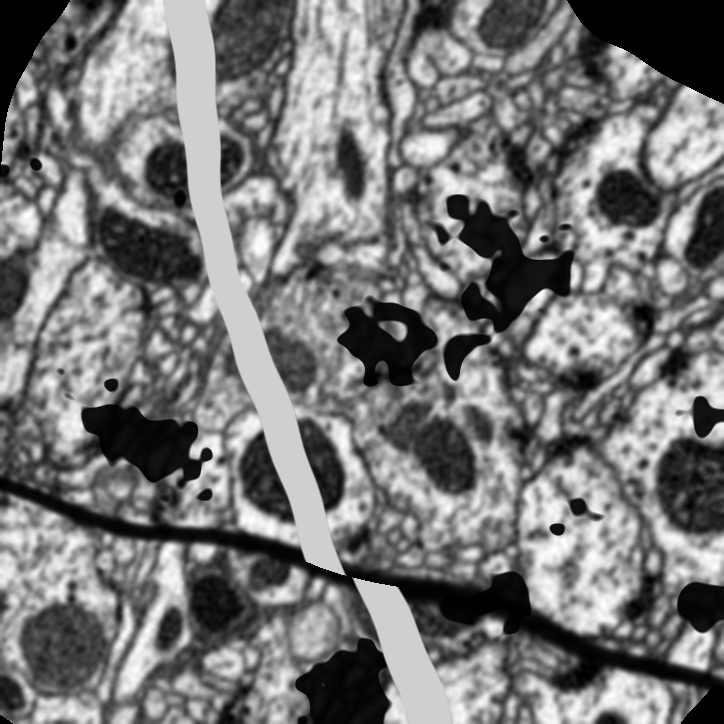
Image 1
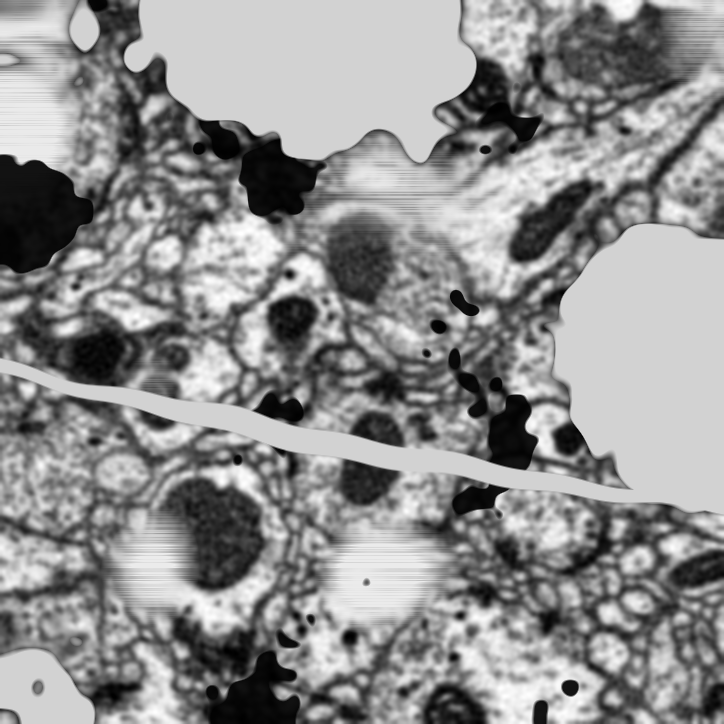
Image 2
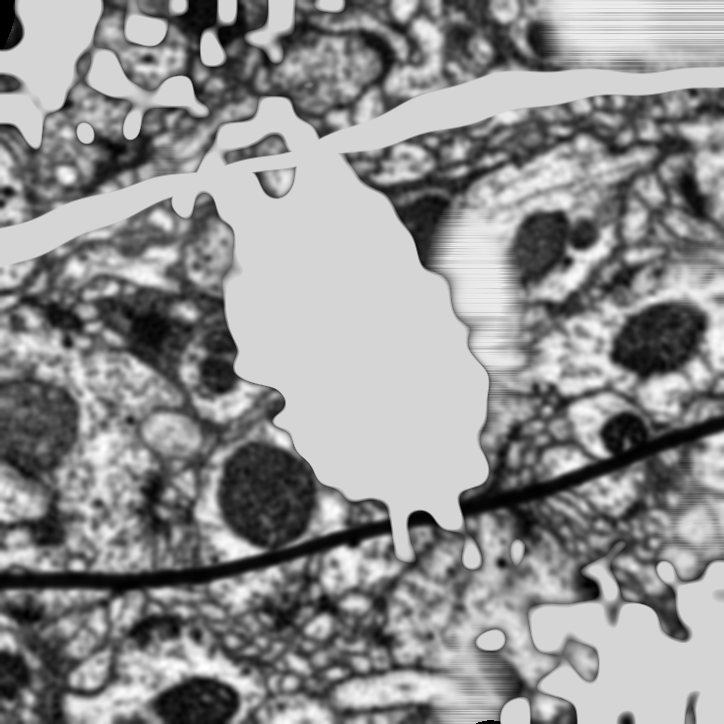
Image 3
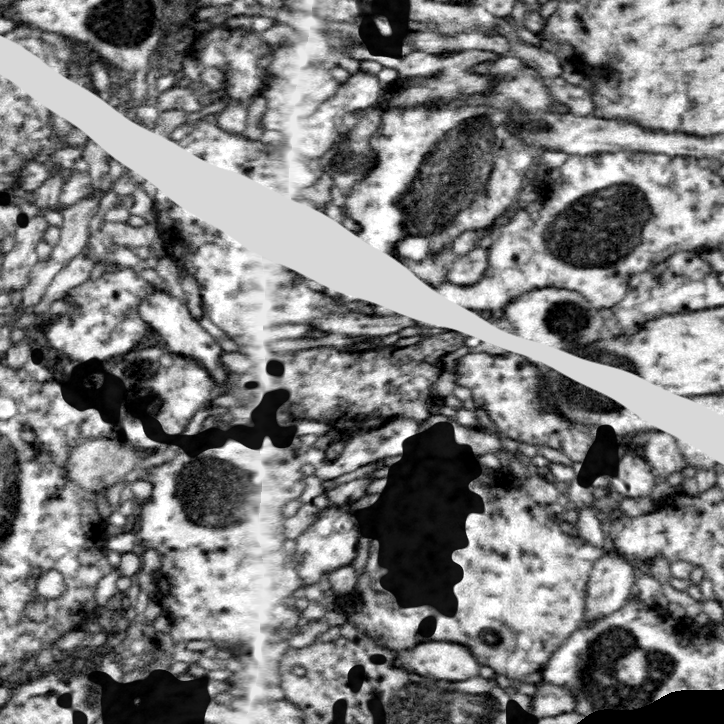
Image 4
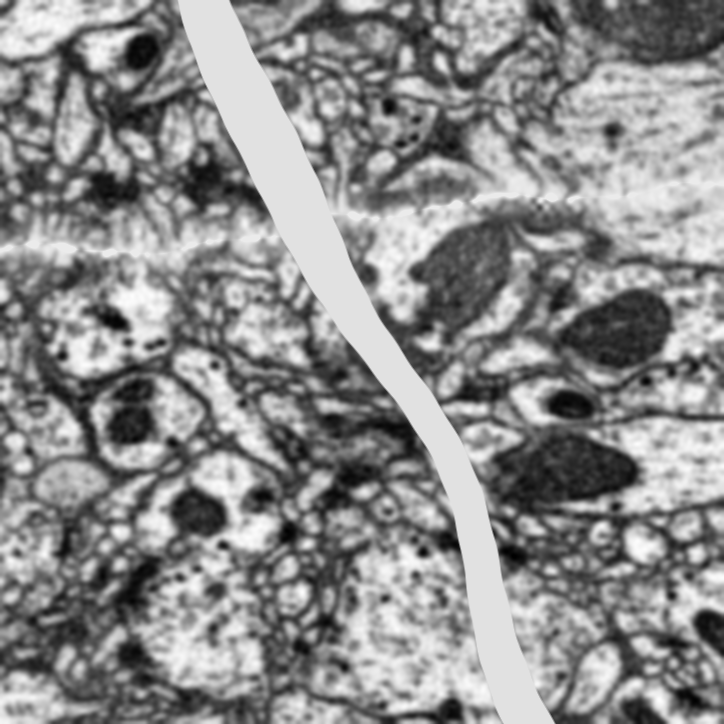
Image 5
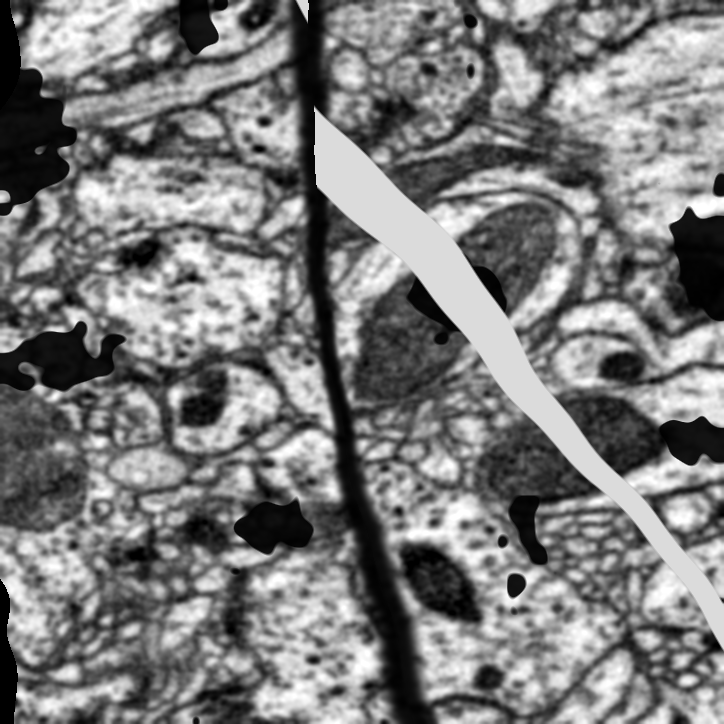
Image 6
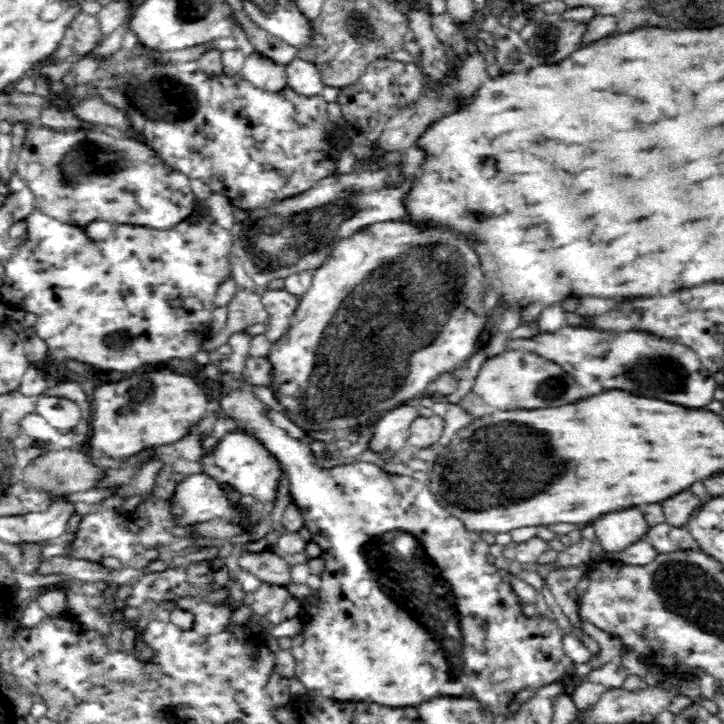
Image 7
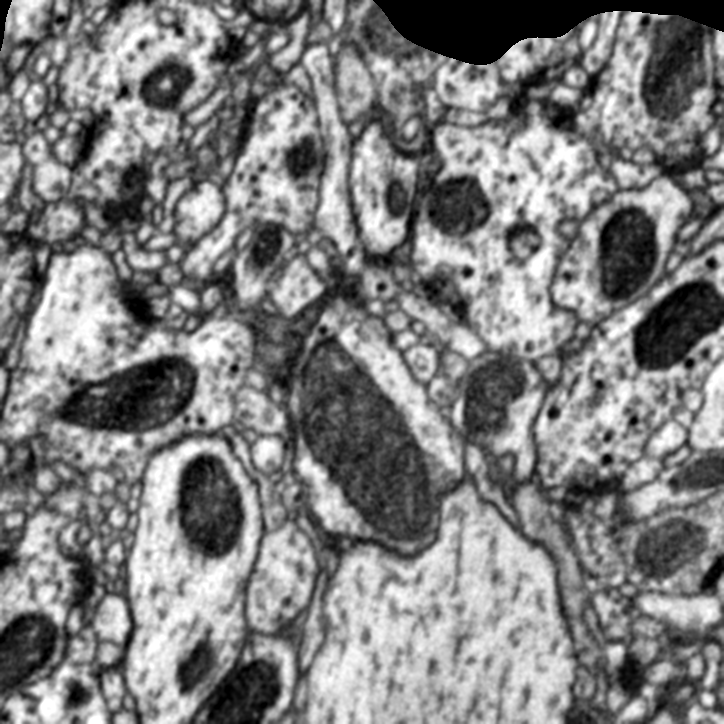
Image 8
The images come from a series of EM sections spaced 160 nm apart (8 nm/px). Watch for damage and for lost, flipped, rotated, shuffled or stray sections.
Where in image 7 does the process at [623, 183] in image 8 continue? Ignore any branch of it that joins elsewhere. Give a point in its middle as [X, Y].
[21, 201]

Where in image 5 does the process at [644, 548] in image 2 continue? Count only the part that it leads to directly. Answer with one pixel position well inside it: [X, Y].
[688, 526]

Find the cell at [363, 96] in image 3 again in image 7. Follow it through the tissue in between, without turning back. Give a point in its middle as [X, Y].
[303, 77]

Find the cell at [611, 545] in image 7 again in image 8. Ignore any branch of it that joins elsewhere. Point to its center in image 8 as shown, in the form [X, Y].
[111, 621]

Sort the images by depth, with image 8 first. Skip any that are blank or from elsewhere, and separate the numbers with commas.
8, 7, 6, 5, 4, 3, 2, 1

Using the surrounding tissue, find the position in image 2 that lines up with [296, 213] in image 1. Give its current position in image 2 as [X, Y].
[487, 205]

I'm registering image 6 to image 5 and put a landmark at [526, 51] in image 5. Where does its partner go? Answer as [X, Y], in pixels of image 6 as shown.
[583, 25]

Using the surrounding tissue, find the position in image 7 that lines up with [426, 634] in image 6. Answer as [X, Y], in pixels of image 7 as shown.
[409, 638]

